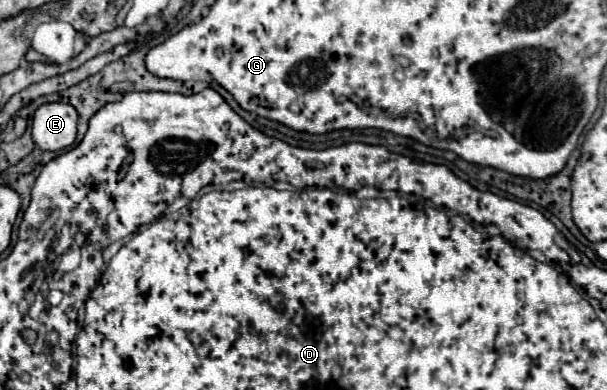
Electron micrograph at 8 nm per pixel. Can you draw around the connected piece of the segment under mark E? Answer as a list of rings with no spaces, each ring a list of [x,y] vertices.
[[[45,103],[33,115],[31,137],[43,151],[59,151],[73,145],[77,135],[77,111],[67,103]]]

